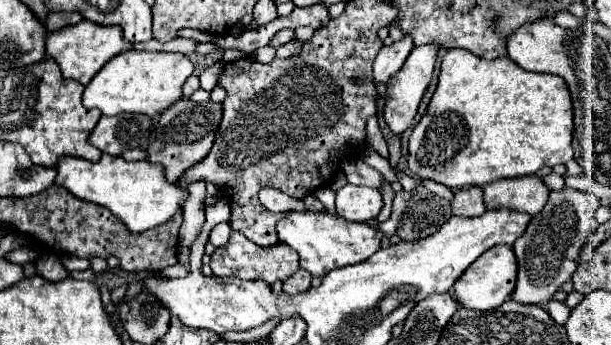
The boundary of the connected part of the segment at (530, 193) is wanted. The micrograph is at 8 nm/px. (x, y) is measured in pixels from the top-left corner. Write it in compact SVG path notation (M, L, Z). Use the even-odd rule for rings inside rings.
M516 177L486 183L480 187L484 193L484 205L490 211L496 209L512 209L528 215L536 215L546 205L550 189L542 183L540 177Z

